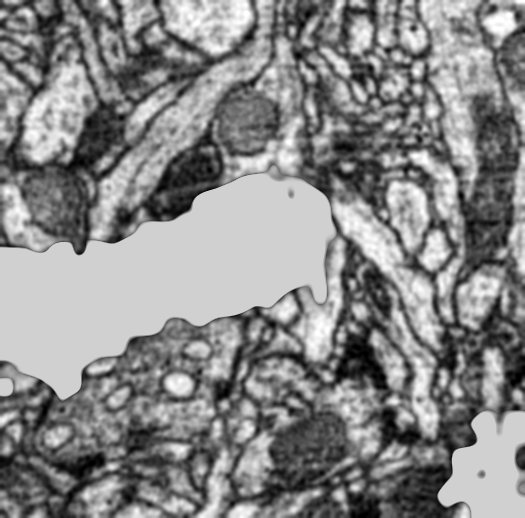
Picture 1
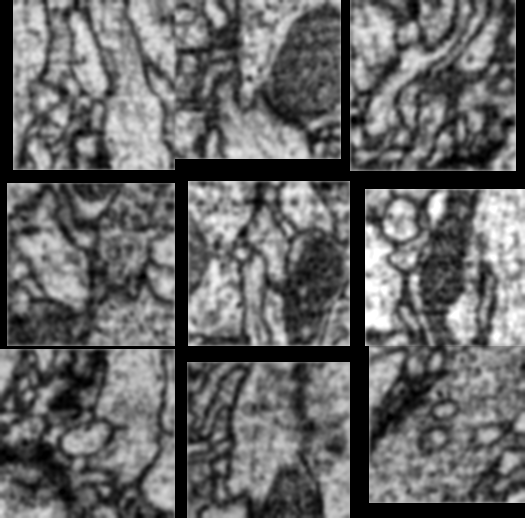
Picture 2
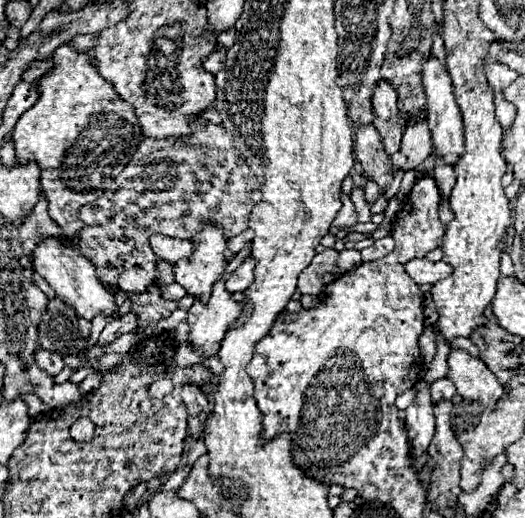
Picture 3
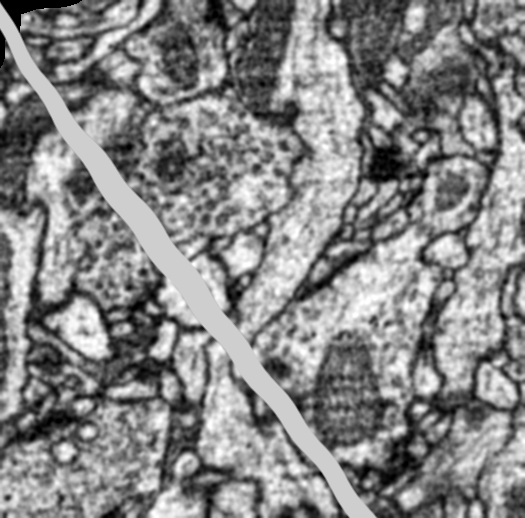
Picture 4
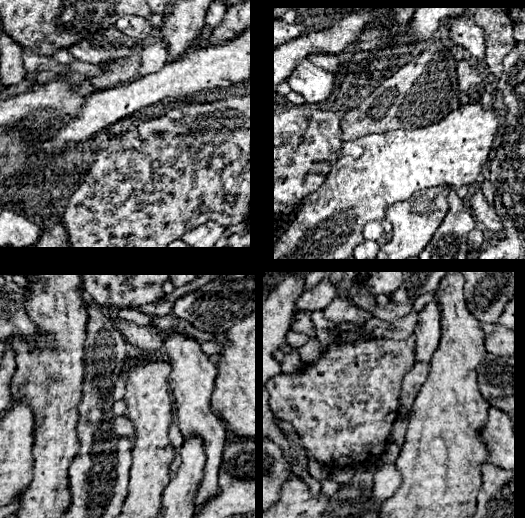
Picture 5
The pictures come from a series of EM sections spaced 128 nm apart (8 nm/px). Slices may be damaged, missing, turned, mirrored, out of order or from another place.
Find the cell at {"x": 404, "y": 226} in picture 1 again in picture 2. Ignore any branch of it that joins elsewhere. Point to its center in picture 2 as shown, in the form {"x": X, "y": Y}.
{"x": 36, "y": 149}

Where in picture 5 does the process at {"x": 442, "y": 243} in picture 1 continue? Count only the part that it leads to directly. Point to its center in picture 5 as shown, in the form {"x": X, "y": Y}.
{"x": 385, "y": 282}

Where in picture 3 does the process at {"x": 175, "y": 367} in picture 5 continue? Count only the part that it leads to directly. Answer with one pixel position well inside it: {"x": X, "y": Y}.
{"x": 196, "y": 276}

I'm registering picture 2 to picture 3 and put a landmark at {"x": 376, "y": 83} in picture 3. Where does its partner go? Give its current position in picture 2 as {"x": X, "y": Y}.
{"x": 32, "y": 65}

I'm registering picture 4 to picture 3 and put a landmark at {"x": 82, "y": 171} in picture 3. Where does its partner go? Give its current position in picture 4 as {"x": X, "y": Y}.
{"x": 84, "y": 181}

